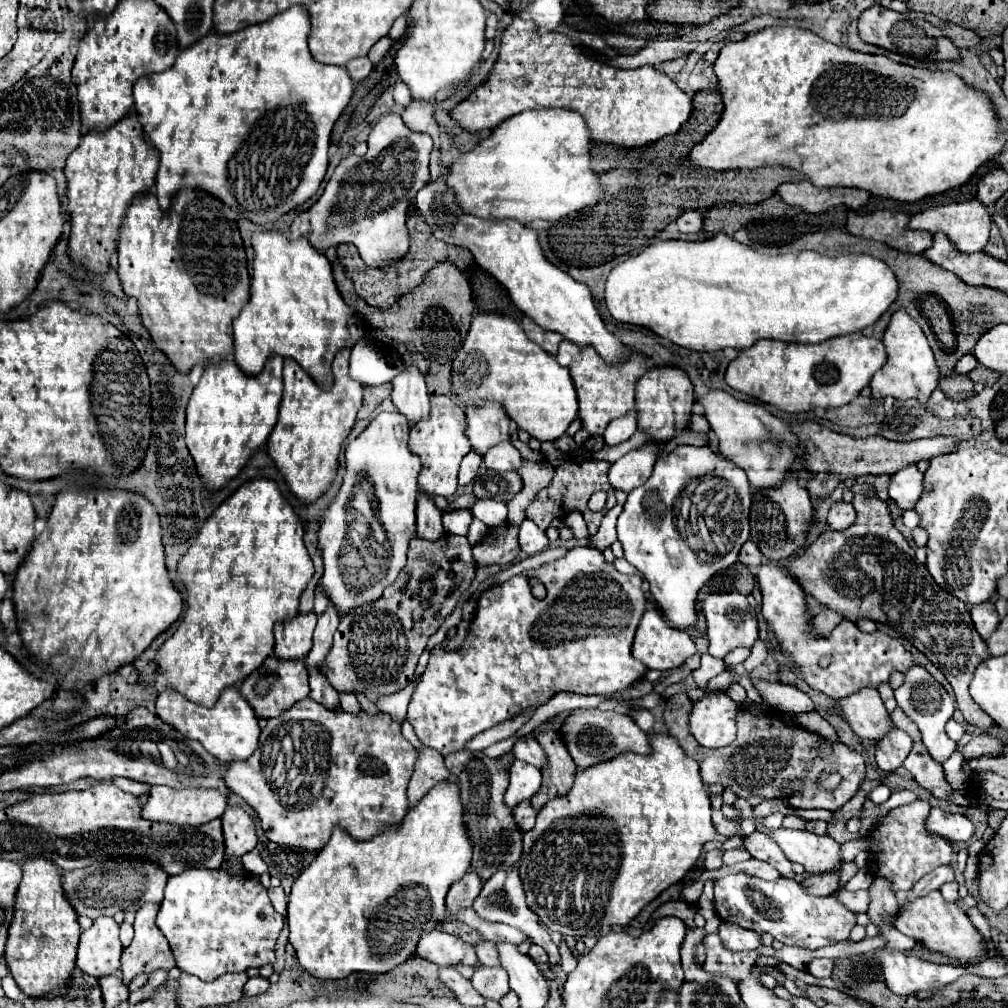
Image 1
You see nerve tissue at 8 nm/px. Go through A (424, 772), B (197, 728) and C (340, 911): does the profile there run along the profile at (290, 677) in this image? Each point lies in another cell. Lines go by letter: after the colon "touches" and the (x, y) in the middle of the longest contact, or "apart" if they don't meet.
A: apart
B: touches (247, 702)
C: apart

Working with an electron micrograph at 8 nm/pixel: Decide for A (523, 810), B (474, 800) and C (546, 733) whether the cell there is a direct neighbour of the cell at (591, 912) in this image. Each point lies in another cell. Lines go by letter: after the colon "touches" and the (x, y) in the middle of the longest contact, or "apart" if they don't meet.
A: touches (531, 828)
B: touches (521, 850)
C: touches (561, 794)

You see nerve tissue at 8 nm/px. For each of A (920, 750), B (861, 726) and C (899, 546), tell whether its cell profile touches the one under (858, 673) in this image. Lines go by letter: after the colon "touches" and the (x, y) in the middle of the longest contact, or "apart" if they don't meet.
A: apart
B: touches (855, 691)
C: touches (794, 577)

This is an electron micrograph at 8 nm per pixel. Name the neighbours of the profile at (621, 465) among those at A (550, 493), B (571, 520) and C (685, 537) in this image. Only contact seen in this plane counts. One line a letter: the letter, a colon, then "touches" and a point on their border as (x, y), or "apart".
A: touches (608, 479)
B: apart
C: touches (647, 478)

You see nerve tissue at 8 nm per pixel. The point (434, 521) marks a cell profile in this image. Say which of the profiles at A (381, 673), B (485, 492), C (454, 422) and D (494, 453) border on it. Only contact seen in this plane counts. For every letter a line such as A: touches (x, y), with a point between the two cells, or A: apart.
A: touches (430, 539)
B: apart
C: touches (426, 493)
D: apart

